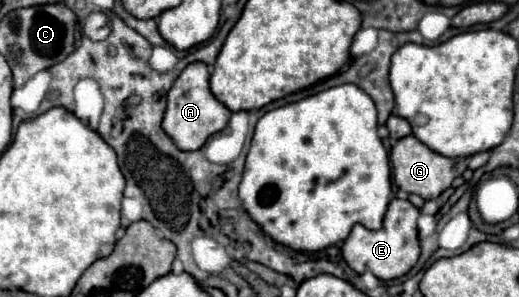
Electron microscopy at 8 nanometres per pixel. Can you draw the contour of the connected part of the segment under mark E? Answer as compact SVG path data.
M393 198L387 208L381 230L367 230L365 226L355 224L353 232L349 234L349 238L345 240L341 248L343 258L349 264L349 268L355 270L357 274L371 270L379 280L395 280L395 278L405 276L417 264L419 254L421 254L419 236L417 236L419 214L421 212L409 200Z

